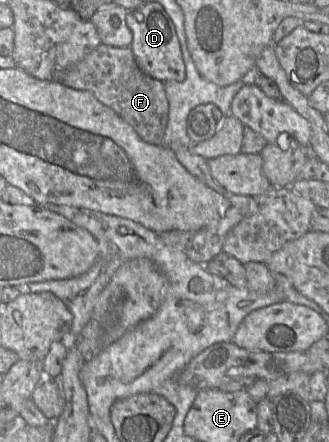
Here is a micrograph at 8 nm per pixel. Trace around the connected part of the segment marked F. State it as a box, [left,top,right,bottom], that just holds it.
[56,43,169,145]

